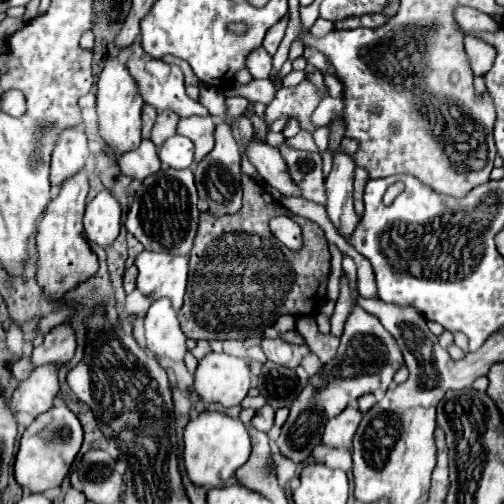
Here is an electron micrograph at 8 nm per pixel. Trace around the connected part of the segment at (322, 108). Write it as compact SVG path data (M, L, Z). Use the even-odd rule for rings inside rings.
M331 96L324 98L312 115L312 122L317 126L325 126L335 118L344 118L342 98Z

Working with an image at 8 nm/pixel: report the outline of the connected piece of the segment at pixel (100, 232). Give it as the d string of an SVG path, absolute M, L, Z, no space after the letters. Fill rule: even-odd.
M110 191L98 193L84 213L84 233L94 245L108 247L118 237L120 231L120 205L110 195Z

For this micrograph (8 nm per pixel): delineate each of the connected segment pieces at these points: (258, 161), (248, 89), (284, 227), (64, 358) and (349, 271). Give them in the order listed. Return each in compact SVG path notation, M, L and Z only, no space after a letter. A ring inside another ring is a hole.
M250 141L250 145L246 147L246 153L252 165L256 167L258 175L268 185L278 189L286 197L300 197L300 189L296 189L296 183L292 181L292 177L288 177L288 165L284 165L284 159L280 157L278 149L266 143Z
M252 79L248 85L235 84L231 89L226 90L224 95L226 98L242 96L248 101L260 101L260 103L268 105L274 99L276 89L270 79Z
M274 217L270 221L270 229L272 233L276 233L276 237L290 249L300 249L302 247L302 229L288 217Z
M62 323L50 329L42 345L34 347L32 361L34 361L34 367L44 363L64 365L74 357L74 353L76 353L76 333L70 323Z
M342 253L342 269L344 269L344 273L350 277L350 285L352 285L352 289L356 291L356 265L354 265L352 257L346 255L346 253Z

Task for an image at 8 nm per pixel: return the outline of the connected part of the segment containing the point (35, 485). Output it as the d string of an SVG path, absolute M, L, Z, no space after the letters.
M66 405L52 407L46 413L38 415L26 427L20 439L20 447L14 461L14 479L18 481L18 485L30 493L42 493L50 487L60 487L80 451L82 435L84 431L78 417Z

